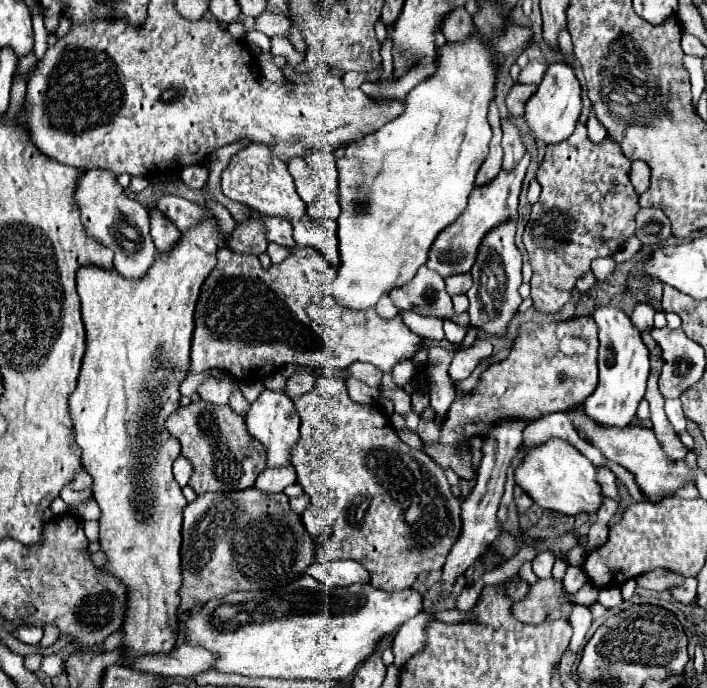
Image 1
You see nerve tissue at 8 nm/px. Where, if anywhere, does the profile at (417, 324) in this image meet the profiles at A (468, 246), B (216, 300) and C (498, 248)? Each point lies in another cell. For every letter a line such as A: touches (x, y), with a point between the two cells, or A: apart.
A: apart
B: touches (408, 327)
C: apart

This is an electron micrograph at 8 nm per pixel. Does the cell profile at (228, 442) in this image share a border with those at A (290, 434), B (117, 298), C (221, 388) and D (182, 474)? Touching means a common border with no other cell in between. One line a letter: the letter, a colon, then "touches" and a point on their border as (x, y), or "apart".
A: touches (256, 439)
B: touches (171, 433)
C: touches (213, 403)
D: touches (191, 466)

